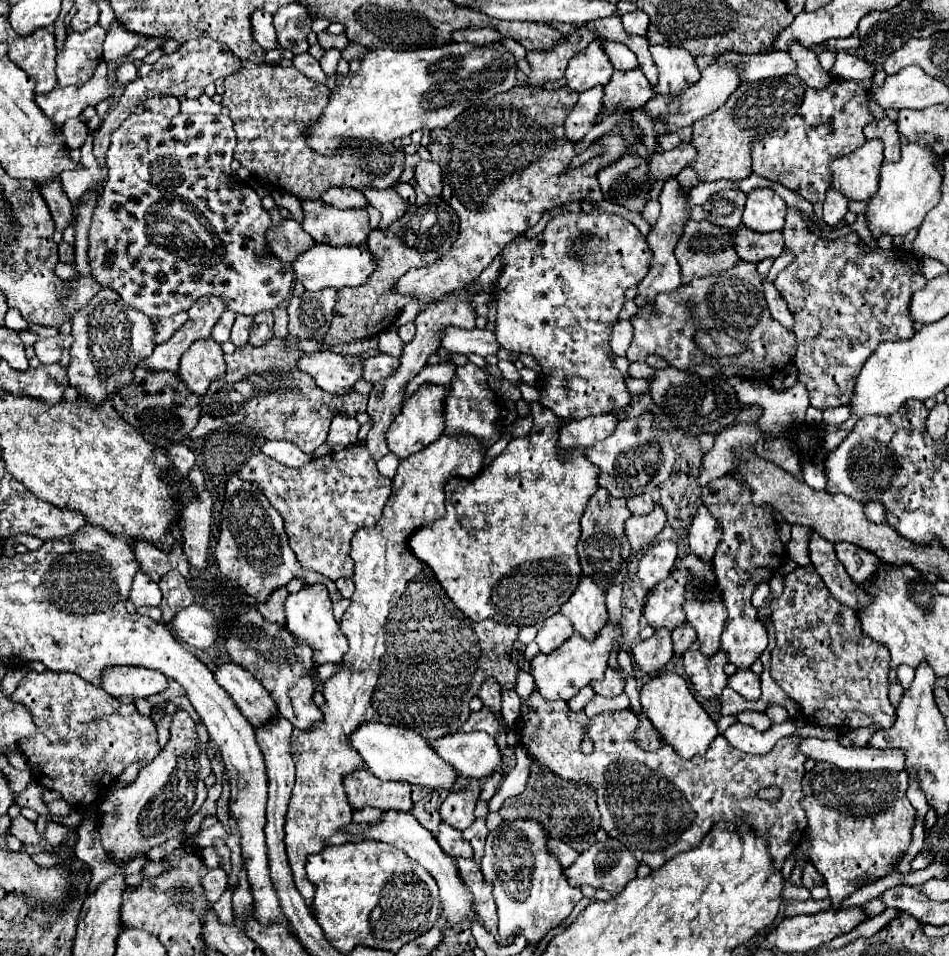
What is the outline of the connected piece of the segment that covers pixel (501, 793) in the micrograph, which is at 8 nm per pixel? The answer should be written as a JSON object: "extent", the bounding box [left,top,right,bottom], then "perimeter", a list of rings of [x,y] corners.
{"extent":[489,745,533,811],"perimeter":[[[517,745],[515,755],[517,755],[517,765],[515,765],[513,771],[507,773],[507,777],[503,779],[499,791],[491,797],[491,801],[489,801],[489,809],[491,809],[491,811],[499,811],[507,797],[519,795],[519,793],[525,791],[527,777],[529,777],[529,765],[531,765],[533,761],[531,761],[531,757],[527,755],[527,751],[523,749],[523,745]]]}

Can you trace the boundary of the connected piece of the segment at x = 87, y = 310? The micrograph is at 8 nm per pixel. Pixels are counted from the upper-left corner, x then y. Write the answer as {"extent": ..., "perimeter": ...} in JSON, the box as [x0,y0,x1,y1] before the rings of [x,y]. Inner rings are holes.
{"extent":[67,289,155,403],"perimeter":[[[101,289],[95,297],[91,297],[91,301],[83,309],[79,309],[79,311],[75,311],[75,315],[71,315],[71,323],[73,323],[71,335],[73,335],[75,343],[71,345],[71,363],[67,367],[69,383],[75,385],[81,395],[91,397],[95,403],[105,401],[111,393],[115,393],[117,389],[127,385],[133,379],[133,369],[137,367],[137,363],[141,363],[145,357],[149,357],[155,347],[153,321],[149,321],[149,317],[145,313],[139,313],[139,309],[131,309],[131,305],[127,305],[113,289]]]}

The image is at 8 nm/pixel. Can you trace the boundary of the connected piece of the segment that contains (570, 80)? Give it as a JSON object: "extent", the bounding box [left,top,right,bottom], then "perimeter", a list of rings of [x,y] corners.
{"extent":[565,39,613,93],"perimeter":[[[595,39],[569,61],[565,71],[565,87],[575,93],[583,93],[595,85],[607,85],[611,73],[613,67],[603,53],[601,41]]]}

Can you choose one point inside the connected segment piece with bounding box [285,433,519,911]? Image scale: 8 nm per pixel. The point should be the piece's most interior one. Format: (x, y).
(414, 660)

